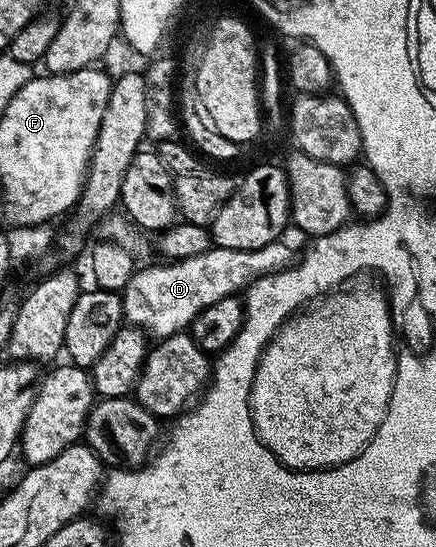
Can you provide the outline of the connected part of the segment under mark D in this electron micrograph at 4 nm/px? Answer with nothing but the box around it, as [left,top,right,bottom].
[122,240,293,339]

